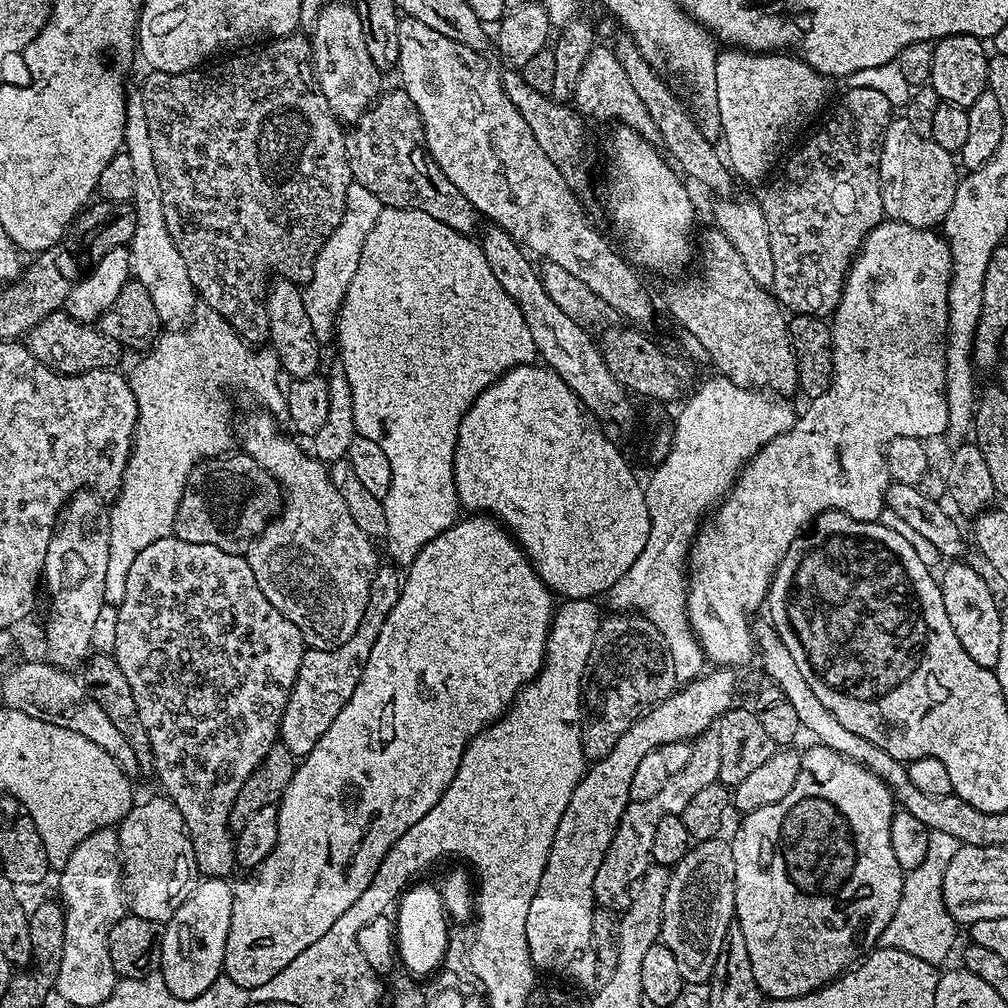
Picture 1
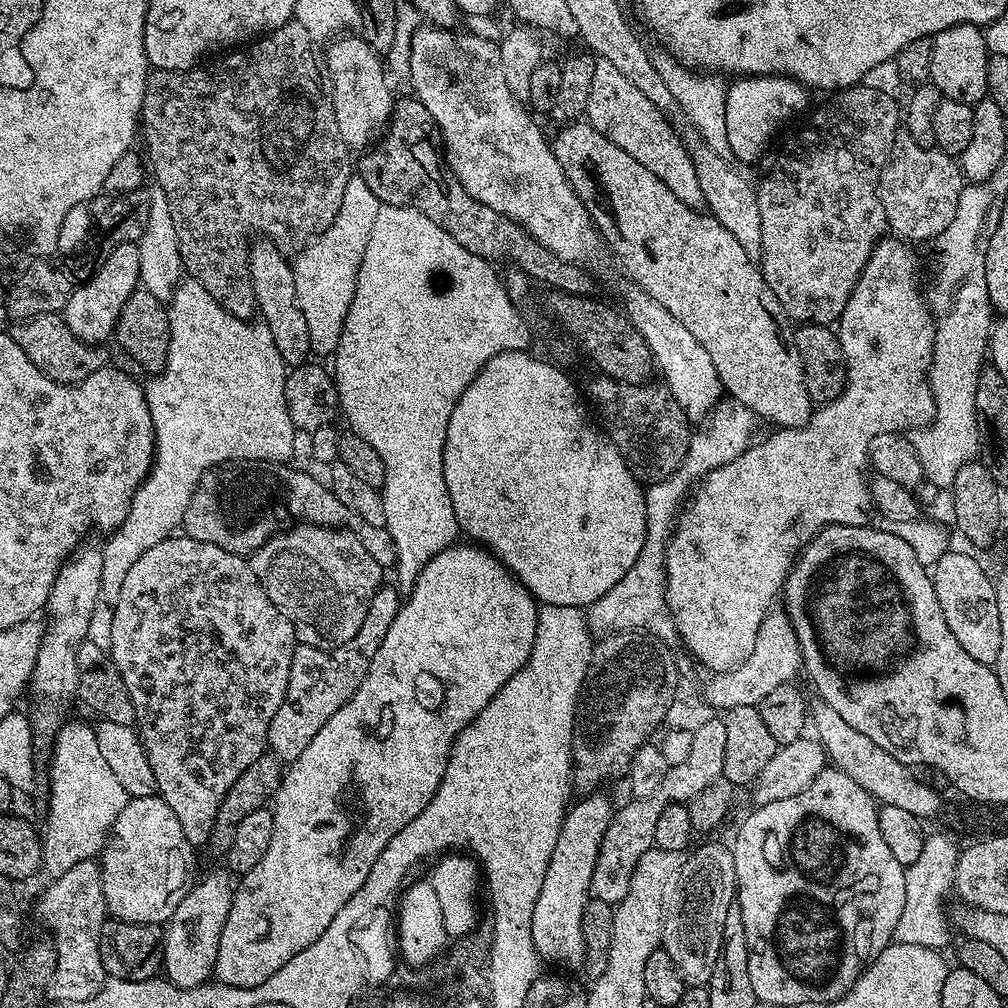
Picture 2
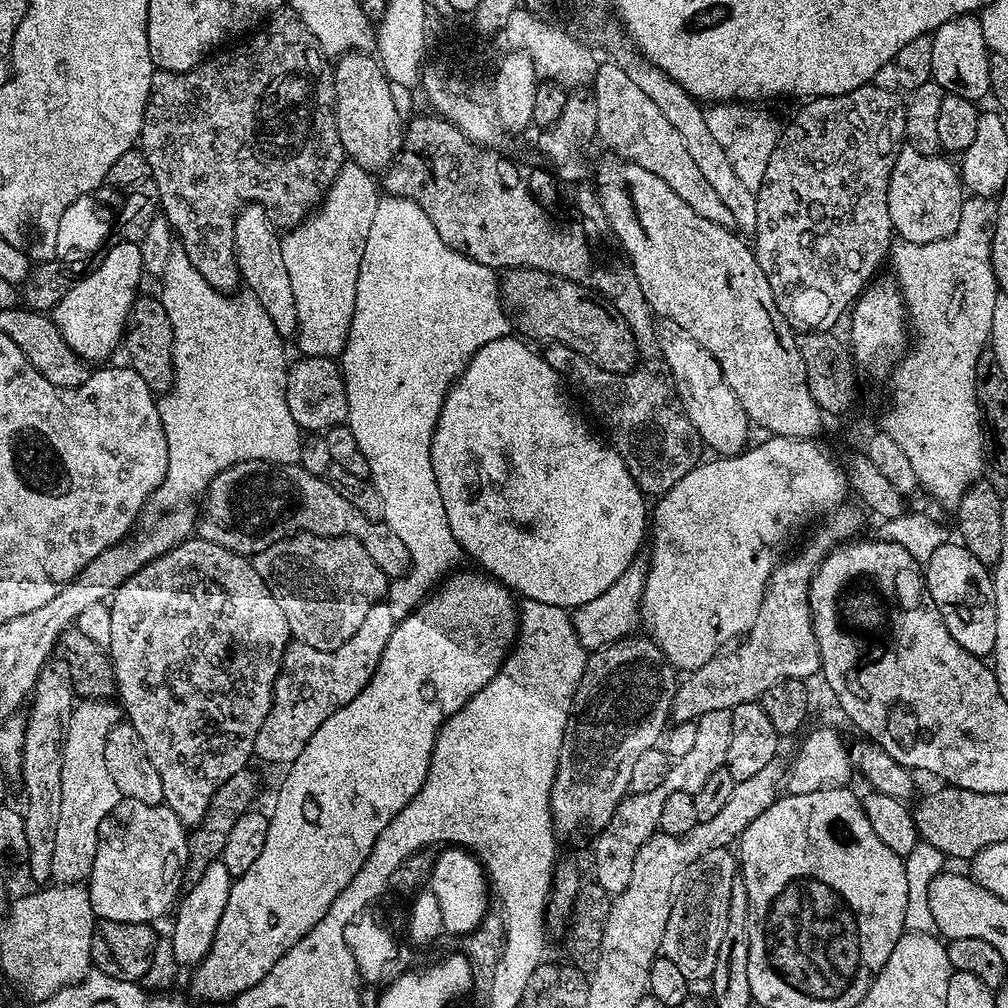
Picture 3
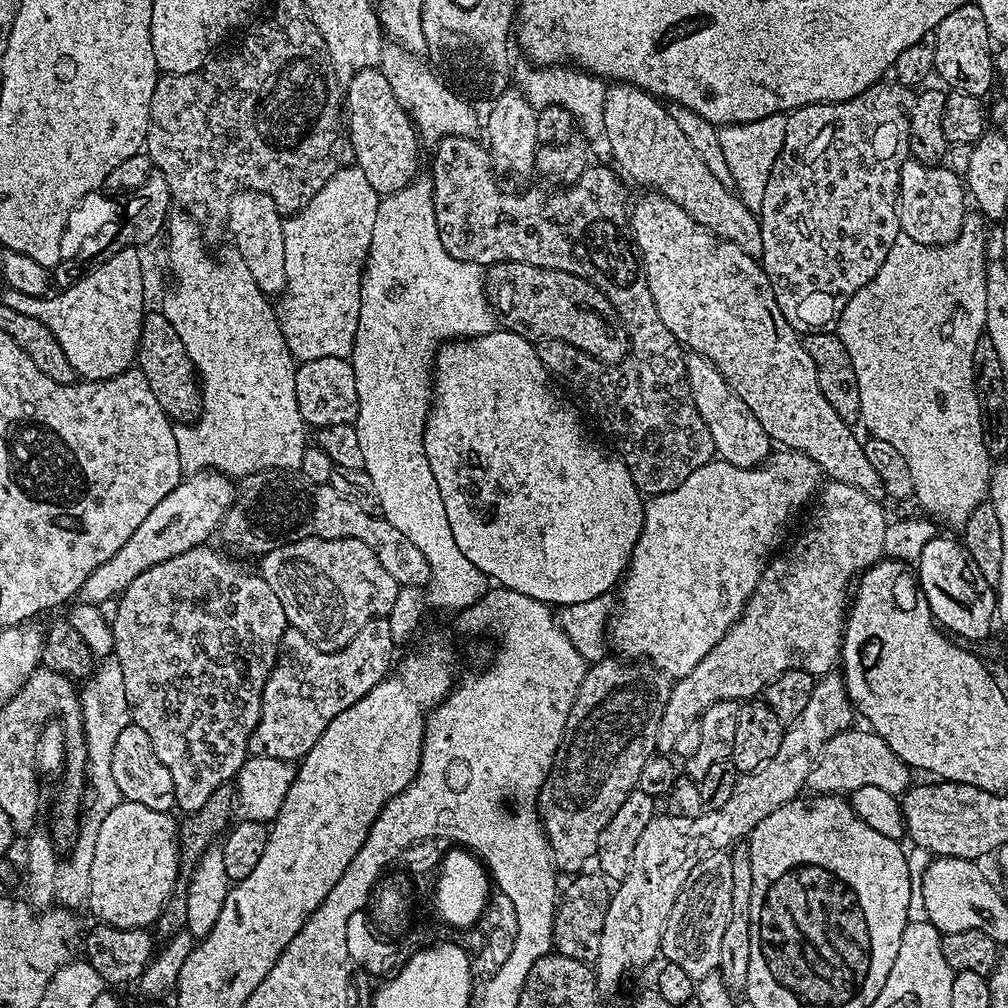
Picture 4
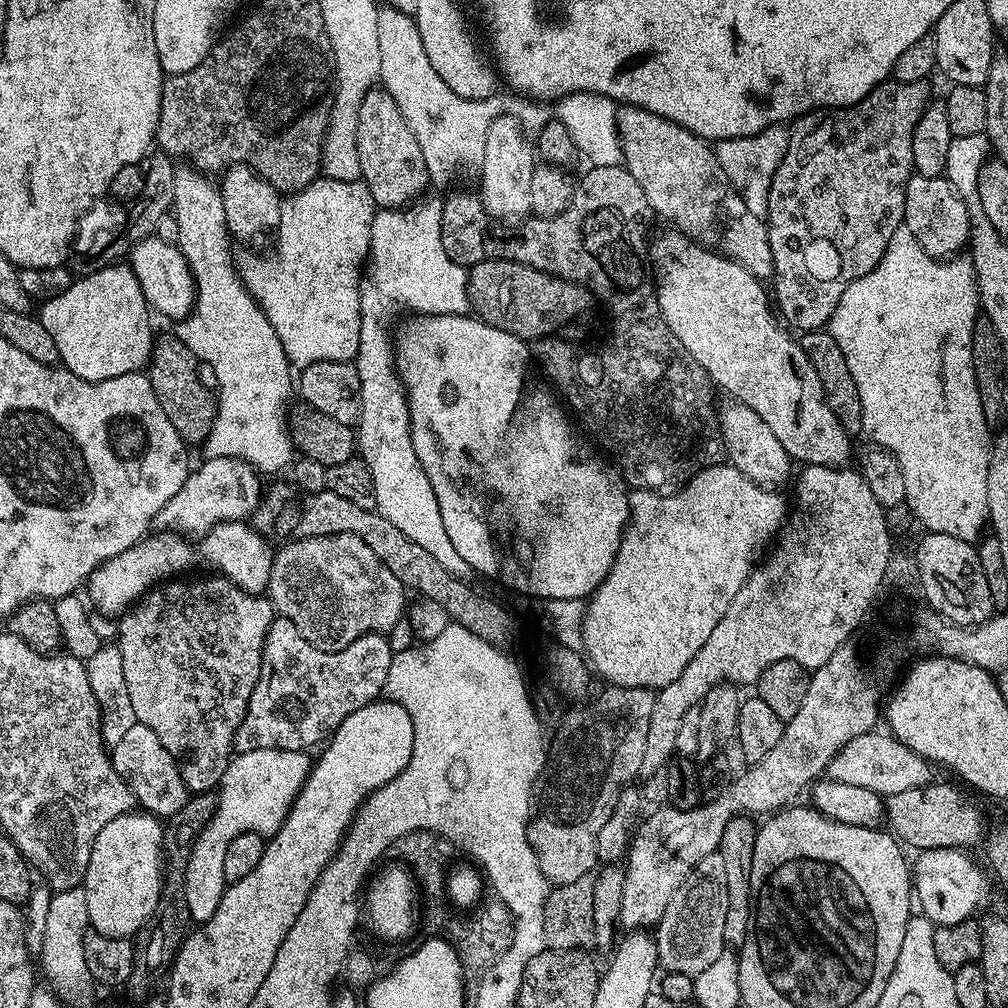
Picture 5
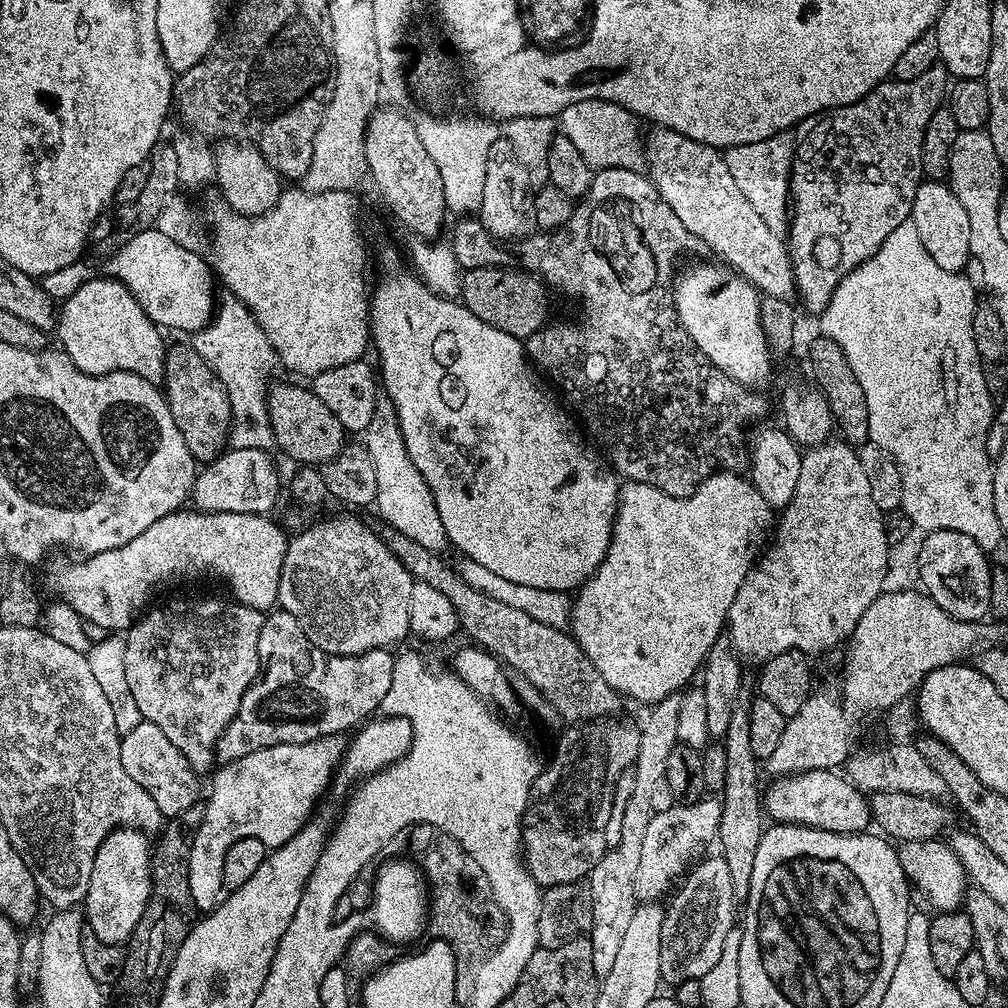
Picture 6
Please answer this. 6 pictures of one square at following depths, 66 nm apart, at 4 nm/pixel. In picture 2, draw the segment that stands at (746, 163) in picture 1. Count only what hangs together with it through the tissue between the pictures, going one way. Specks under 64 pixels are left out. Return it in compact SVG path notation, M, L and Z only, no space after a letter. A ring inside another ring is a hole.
M746 76L733 79L731 83L732 85L730 83L727 85L724 98L726 118L728 119L728 135L731 137L731 151L736 151L740 156L746 155L747 152L752 156L762 155L764 147L768 144L768 139L779 130L780 124L786 123L795 112L802 111L807 106L808 96L810 96L809 89L788 76Z

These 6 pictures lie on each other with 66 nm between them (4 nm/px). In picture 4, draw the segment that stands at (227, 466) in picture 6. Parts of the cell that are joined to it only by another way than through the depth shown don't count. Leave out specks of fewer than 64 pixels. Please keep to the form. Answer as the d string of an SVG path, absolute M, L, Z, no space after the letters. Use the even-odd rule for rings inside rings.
M196 472L188 474L181 479L180 484L130 534L130 542L114 554L114 558L106 558L98 570L94 570L86 578L86 582L80 587L78 593L79 601L104 606L104 603L115 601L150 566L158 566L158 562L166 562L166 558L174 558L191 548L198 548L209 543L208 540L219 529L224 515L230 510L230 506L236 501L237 485L233 477L223 472Z

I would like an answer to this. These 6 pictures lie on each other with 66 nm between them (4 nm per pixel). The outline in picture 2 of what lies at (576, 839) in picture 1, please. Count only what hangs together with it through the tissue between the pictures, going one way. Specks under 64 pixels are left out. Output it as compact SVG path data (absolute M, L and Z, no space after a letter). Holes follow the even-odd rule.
M597 790L591 794L584 794L579 797L580 801L573 803L571 807L564 813L564 821L558 830L558 842L554 842L554 854L550 854L550 866L546 866L546 878L542 878L542 890L538 890L538 902L534 902L534 914L532 915L531 934L534 942L534 950L537 956L545 965L548 964L576 964L576 966L584 963L584 939L582 938L582 914L584 907L588 904L590 893L592 891L592 879L594 878L594 862L598 862L598 850L602 846L602 838L606 834L606 826L610 826L612 821L612 813L614 811L614 803L608 796L603 796L603 791Z

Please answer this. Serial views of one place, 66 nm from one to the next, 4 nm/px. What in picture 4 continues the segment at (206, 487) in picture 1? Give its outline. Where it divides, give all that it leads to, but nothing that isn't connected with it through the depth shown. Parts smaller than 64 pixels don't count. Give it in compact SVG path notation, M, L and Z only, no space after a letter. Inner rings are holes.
M276 470L251 472L243 477L238 484L236 501L232 503L230 510L224 515L223 522L220 523L218 536L244 552L256 552L255 554L269 552L279 544L289 544L292 540L305 540L308 536L317 536L320 540L358 538L358 542L366 542L366 546L374 550L374 558L382 562L386 574L390 574L390 578L394 578L394 582L401 588L423 588L431 581L430 566L426 558L422 558L422 550L418 550L418 546L414 546L414 542L410 542L410 538L403 536L396 527L390 526L390 522L385 520L383 515L370 513L350 498L338 494L338 490L334 490L331 483L300 488L292 496L292 476L291 471Z

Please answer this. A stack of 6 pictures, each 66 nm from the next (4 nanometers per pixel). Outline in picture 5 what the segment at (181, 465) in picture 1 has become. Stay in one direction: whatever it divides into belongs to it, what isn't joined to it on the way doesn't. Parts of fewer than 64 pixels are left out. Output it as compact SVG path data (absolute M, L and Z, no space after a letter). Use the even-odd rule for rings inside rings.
M180 166L176 169L176 177L174 178L174 198L172 199L173 205L174 205L174 215L176 218L176 238L175 243L178 245L180 249L180 253L186 258L186 262L190 266L190 270L192 271L192 277L194 278L194 282L196 283L196 300L192 304L192 311L188 313L187 316L184 317L183 320L179 321L175 325L174 331L176 335L180 336L182 338L182 342L186 342L186 346L190 346L190 350L195 354L197 360L200 361L201 365L207 366L208 364L210 367L212 367L212 376L214 379L216 379L216 384L214 383L214 392L215 395L218 397L216 402L216 417L214 418L214 426L210 430L210 434L208 435L208 439L204 441L202 445L202 451L204 451L203 455L205 457L210 456L217 456L218 458L238 458L239 460L244 460L246 463L252 465L253 468L256 469L257 472L261 474L267 474L267 472L280 472L289 467L293 463L294 460L294 445L292 443L292 433L290 431L290 424L289 421L286 419L284 420L284 411L288 408L288 399L291 398L291 396L294 396L294 368L293 365L289 364L288 359L286 358L286 350L282 350L282 342L278 338L278 334L274 334L274 326L270 326L270 318L266 318L266 314L264 311L261 310L261 308L258 306L258 302L256 299L252 297L248 293L248 288L243 284L240 280L240 274L237 268L237 265L234 263L234 256L232 260L232 244L234 245L233 237L230 235L228 230L228 223L226 222L226 210L222 206L222 198L220 197L220 189L217 187L215 183L211 184L209 177L207 175L201 174L196 171L195 168L191 166Z

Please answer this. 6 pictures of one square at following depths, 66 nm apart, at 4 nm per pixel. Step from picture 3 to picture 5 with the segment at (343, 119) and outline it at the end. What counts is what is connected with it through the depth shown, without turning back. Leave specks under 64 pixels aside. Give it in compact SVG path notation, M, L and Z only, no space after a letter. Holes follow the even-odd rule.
M372 87L362 100L358 110L357 144L360 179L370 190L377 206L402 208L425 195L424 187L429 187L430 181L426 158L422 158L422 146L418 146L418 138L410 126L406 126L398 102L394 102L383 87Z

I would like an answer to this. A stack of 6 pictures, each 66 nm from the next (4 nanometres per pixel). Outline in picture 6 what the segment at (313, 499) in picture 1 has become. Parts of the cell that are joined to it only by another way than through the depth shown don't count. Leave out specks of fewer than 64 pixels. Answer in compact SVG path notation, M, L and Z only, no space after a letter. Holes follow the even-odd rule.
M332 516L329 520L322 520L318 524L312 524L305 532L300 532L297 536L293 535L288 542L286 558L282 562L282 574L278 578L278 604L281 609L290 614L294 614L294 622L302 626L302 634L314 646L318 646L324 652L332 656L361 656L363 652L369 652L375 648L391 649L392 644L399 642L403 636L409 635L410 626L410 590L414 581L410 573L402 566L398 558L384 545L380 539L379 531L374 527L367 528L356 516Z

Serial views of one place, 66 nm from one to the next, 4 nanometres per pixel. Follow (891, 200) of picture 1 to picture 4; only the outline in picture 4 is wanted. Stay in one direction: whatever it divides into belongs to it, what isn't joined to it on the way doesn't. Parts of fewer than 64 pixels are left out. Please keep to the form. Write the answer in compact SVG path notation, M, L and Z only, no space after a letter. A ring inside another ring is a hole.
M907 159L900 171L900 193L896 207L900 209L900 230L903 235L929 246L949 244L959 238L966 215L966 188L948 166L926 166Z

